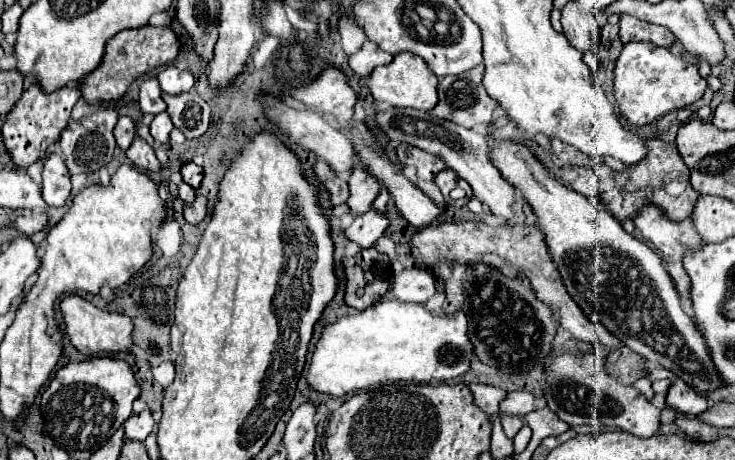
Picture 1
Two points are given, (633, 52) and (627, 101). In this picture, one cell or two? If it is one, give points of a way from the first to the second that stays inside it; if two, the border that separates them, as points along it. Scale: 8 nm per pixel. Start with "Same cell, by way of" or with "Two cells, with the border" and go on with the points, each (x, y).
Same cell, by way of (620, 67), (623, 83), (629, 98)

